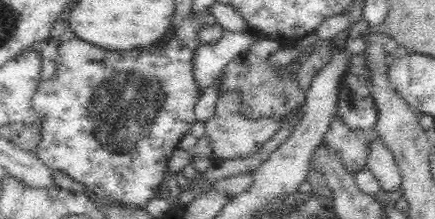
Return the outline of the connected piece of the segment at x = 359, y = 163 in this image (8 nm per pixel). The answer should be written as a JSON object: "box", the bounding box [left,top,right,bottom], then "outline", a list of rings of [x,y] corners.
{"box":[323,116,370,172],"outline":[[[334,116],[323,142],[338,153],[339,159],[348,172],[362,170],[367,164],[368,140],[370,134],[360,129],[351,129],[342,123],[340,117]]]}

